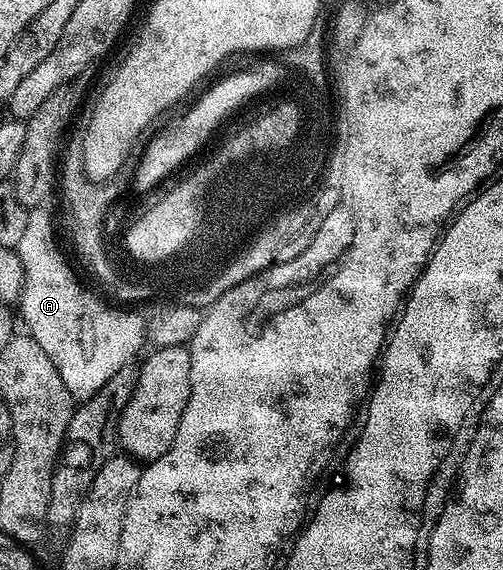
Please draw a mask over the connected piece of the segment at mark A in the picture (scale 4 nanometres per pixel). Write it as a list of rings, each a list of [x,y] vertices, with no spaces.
[[[32,207],[28,210],[26,231],[22,234],[22,243],[18,250],[20,262],[24,268],[24,289],[20,293],[18,313],[28,324],[27,332],[50,355],[50,363],[58,367],[58,375],[62,375],[62,383],[66,383],[66,391],[70,391],[73,402],[79,403],[90,399],[109,379],[122,367],[133,364],[136,352],[146,345],[146,321],[136,313],[127,313],[124,309],[115,309],[104,301],[99,301],[82,282],[76,278],[74,270],[68,266],[68,261],[56,250],[52,240],[56,233],[52,230],[52,217],[47,208]]]

